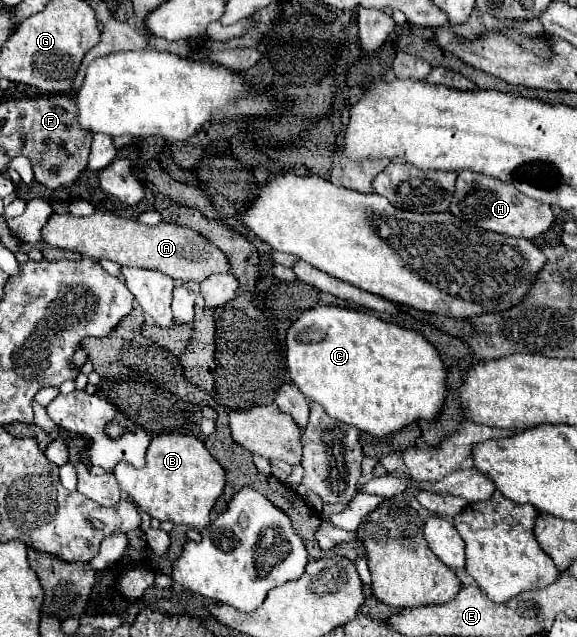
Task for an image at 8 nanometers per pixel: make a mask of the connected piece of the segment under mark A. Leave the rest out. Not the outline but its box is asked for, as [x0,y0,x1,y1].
[41,211,229,281]

